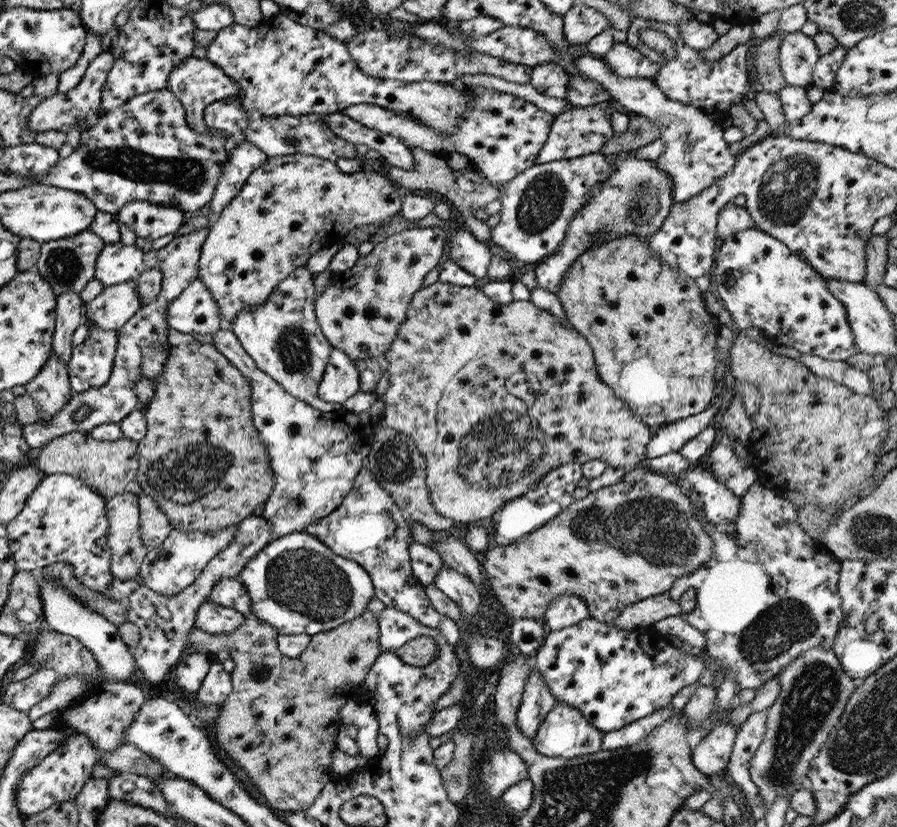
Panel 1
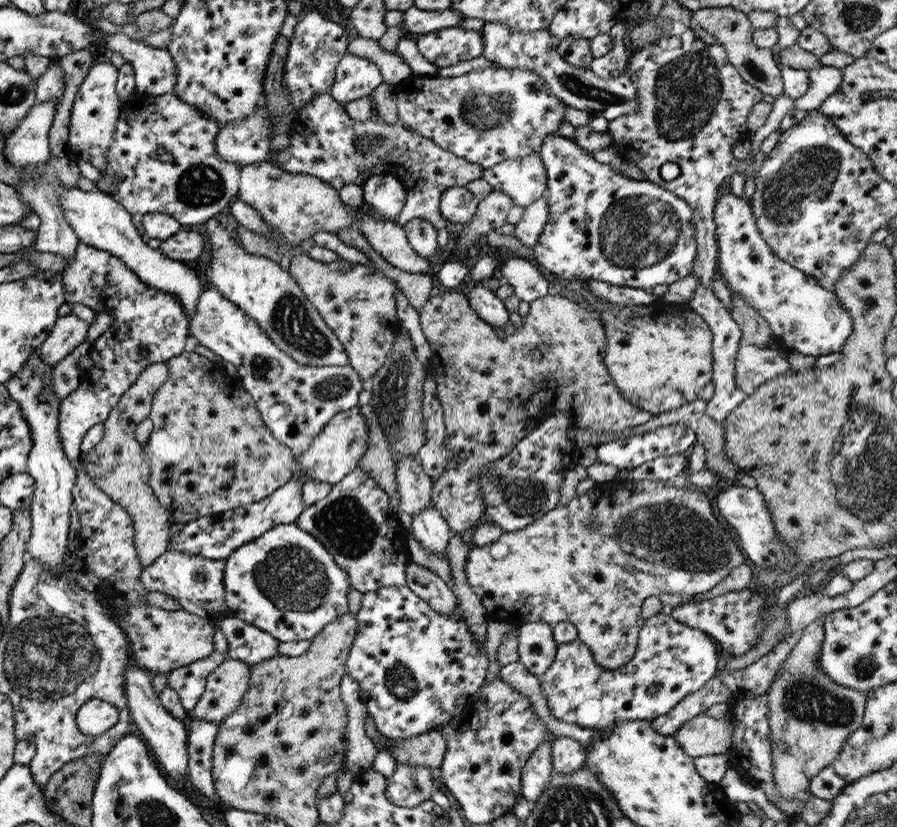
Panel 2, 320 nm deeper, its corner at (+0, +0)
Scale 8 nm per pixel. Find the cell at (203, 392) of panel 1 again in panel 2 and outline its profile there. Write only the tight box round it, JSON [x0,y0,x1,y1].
[142,351,294,524]

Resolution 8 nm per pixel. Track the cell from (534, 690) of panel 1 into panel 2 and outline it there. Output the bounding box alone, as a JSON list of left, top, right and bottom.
[520,740,552,803]

